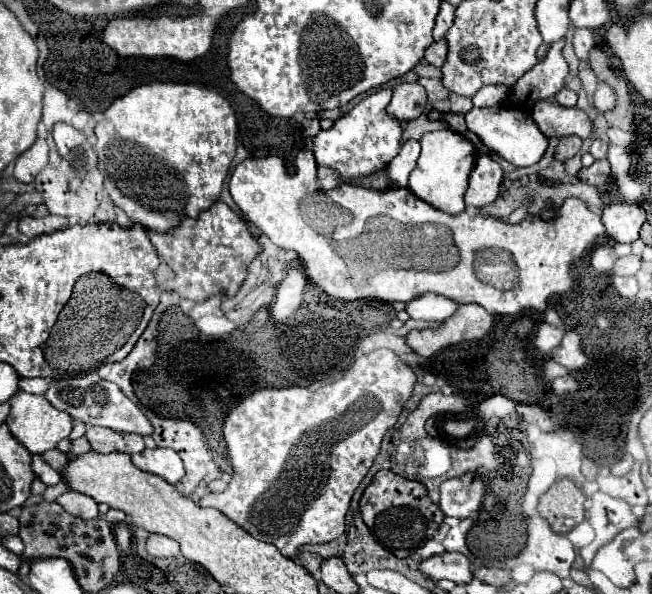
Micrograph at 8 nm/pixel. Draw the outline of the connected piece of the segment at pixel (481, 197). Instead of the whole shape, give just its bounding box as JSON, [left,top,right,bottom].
[464,156,504,208]

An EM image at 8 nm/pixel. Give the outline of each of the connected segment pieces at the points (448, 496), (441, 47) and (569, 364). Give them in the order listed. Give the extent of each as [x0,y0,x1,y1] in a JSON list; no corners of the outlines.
[[440,474,484,518],[424,40,448,68],[550,330,586,370]]

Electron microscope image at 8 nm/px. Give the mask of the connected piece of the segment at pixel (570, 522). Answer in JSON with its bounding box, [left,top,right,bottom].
[538,480,586,534]

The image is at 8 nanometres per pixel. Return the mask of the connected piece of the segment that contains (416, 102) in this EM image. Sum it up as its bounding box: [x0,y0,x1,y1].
[388,82,428,120]

